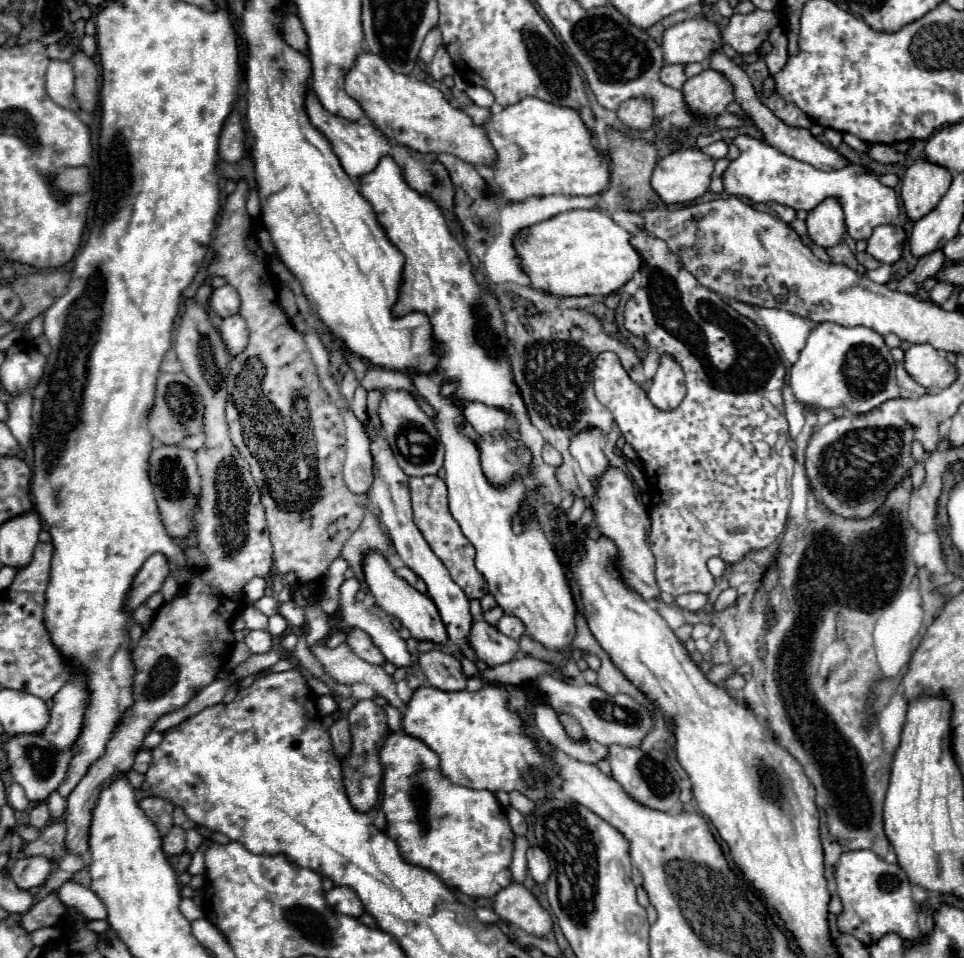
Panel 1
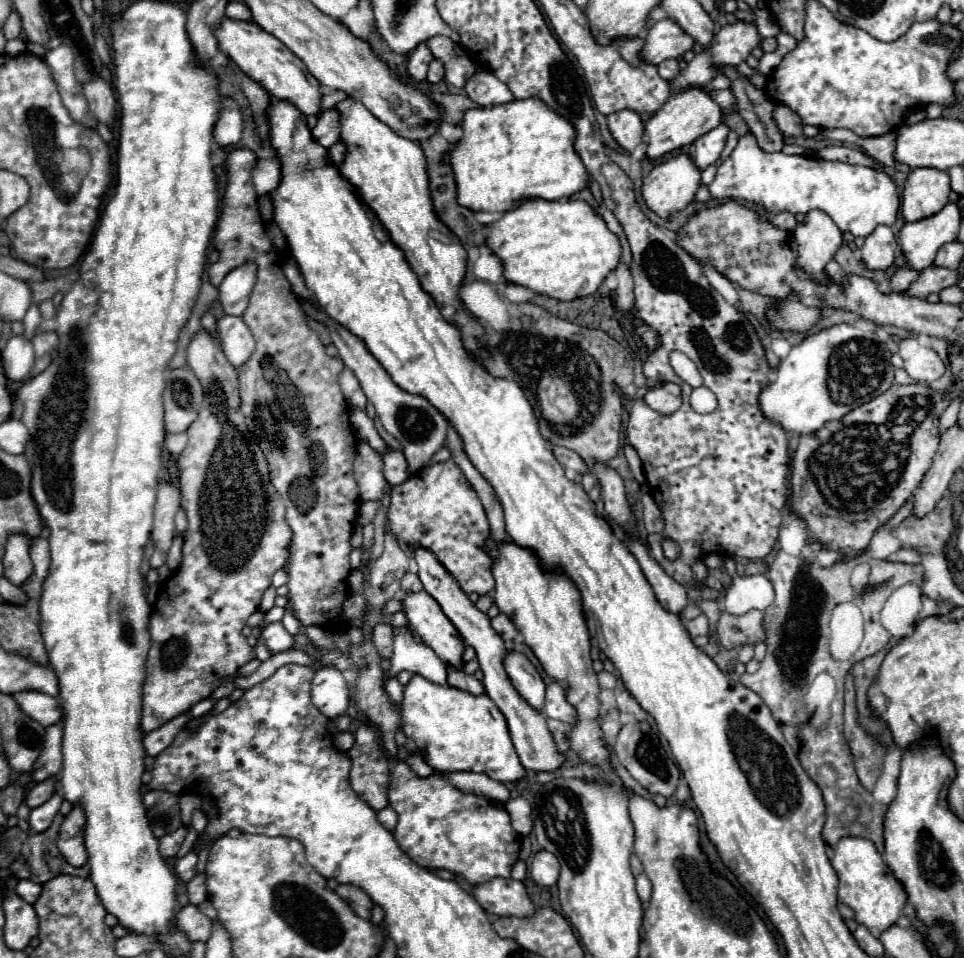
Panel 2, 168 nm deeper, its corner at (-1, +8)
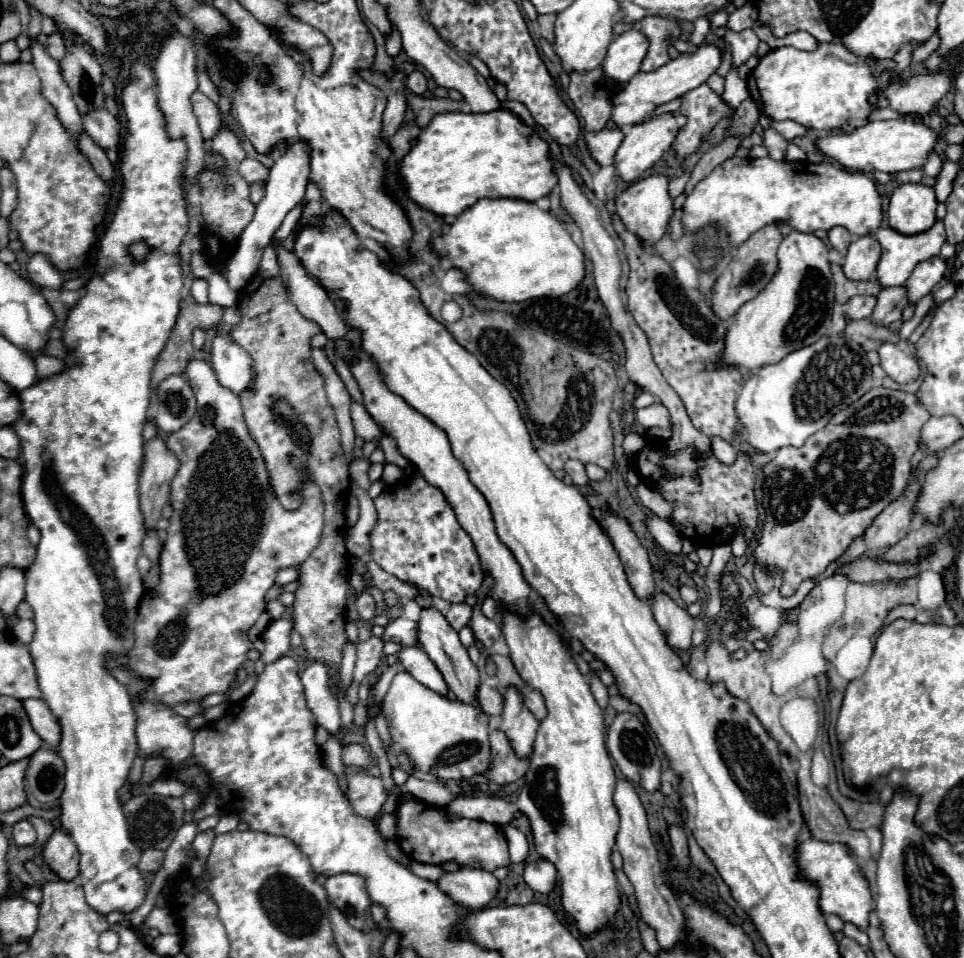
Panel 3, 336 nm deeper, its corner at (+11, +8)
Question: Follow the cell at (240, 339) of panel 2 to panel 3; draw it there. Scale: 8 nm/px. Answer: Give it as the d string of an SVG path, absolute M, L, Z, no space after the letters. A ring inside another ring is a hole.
M219 326L213 336L211 366L217 374L217 380L235 394L249 388L253 380L251 356L229 334L225 334L223 326Z

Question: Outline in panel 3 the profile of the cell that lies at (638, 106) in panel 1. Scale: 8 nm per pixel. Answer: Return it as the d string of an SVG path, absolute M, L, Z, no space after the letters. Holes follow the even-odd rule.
M603 128L601 132L587 132L585 142L591 150L591 156L601 164L613 164L613 156L621 146L623 132L619 128Z

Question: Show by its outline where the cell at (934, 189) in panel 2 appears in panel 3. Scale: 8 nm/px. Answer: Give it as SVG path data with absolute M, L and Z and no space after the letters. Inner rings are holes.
M921 182L913 184L901 184L895 188L895 192L891 194L891 202L889 202L889 210L887 210L887 218L889 218L889 226L901 234L919 234L927 228L933 226L935 218L935 208L937 208L937 198L933 196L933 188L925 186Z

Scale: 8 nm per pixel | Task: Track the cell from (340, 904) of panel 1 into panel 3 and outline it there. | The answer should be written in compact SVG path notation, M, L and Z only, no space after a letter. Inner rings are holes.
M337 874L327 878L325 890L331 906L341 910L347 922L357 930L371 930L375 922L371 920L371 900L365 890L365 882L357 874Z

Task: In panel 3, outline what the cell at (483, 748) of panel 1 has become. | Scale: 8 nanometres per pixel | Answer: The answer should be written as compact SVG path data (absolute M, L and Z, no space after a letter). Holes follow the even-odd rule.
M399 672L385 698L383 698L383 714L389 722L389 732L393 742L413 758L415 766L423 772L429 772L441 780L461 780L471 778L475 774L483 774L485 768L489 768L489 720L487 714L481 712L473 704L465 704L461 700L449 700L447 696L441 696L423 684L419 684L409 672Z

